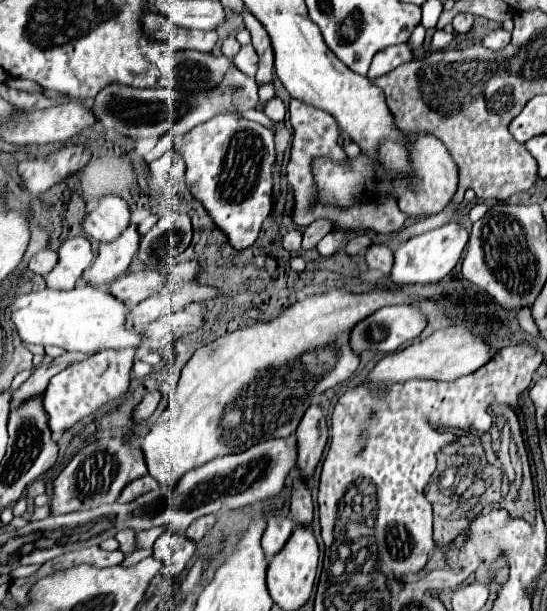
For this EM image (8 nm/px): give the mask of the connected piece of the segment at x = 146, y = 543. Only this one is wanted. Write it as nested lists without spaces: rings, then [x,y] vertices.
[[[158,527],[158,529],[136,531],[136,549],[152,549],[156,539],[162,535],[162,531],[166,530],[165,527]]]

